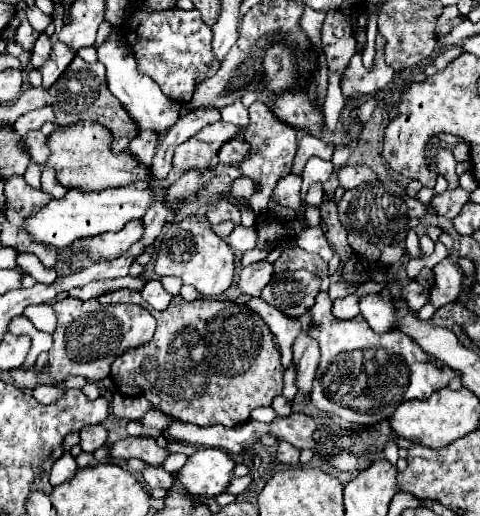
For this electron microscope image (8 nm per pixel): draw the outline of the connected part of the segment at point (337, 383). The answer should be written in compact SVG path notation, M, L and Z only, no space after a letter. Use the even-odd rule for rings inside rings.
M327 293L315 297L315 305L307 309L311 325L307 333L317 339L321 361L313 379L311 403L323 413L335 413L357 425L373 425L389 419L397 405L409 399L427 399L433 391L449 385L459 373L433 355L425 353L409 335L399 329L375 333L367 327L363 315L353 319L335 319L331 315L331 299ZM363 401L369 401L363 407Z

